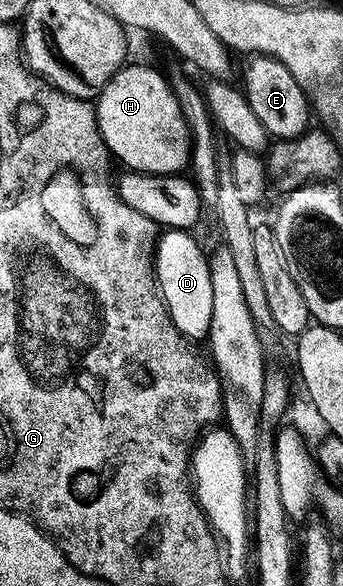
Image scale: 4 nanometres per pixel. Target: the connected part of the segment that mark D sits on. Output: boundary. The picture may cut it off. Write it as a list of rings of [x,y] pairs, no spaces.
[[[165,229],[159,235],[154,251],[156,284],[168,309],[170,320],[189,340],[207,339],[213,307],[209,255],[186,230]]]

